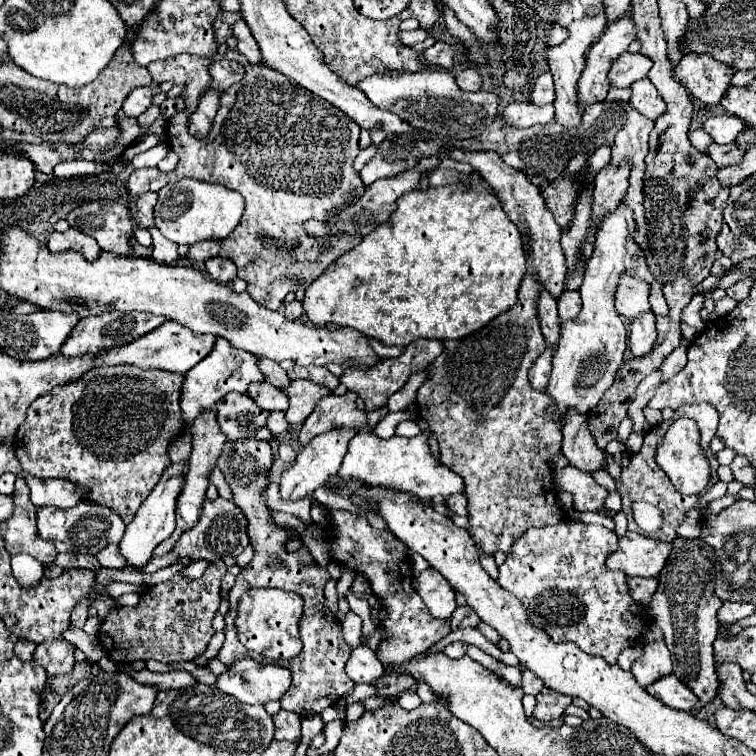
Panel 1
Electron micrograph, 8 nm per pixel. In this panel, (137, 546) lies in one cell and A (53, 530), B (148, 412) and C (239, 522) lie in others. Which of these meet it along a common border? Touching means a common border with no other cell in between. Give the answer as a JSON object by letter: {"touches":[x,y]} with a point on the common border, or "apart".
{"A":{"touches":[124,534]},"B":{"touches":[149,493]},"C":{"touches":[145,565]}}

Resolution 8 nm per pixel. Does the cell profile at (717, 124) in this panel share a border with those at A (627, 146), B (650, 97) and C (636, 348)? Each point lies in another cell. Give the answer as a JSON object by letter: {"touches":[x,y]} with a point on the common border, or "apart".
{"A":"apart","B":"apart","C":"apart"}

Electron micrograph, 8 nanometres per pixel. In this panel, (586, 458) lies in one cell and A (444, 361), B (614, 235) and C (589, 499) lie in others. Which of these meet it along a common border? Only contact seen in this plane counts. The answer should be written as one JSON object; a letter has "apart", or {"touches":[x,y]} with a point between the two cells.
{"A":{"touches":[562,434]},"B":{"touches":[575,410]},"C":{"touches":[578,467]}}

